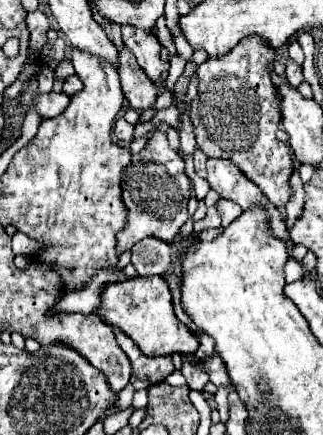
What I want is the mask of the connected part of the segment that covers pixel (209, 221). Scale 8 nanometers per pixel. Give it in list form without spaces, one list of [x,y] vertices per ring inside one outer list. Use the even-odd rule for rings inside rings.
[[[209,207],[207,209],[205,217],[193,224],[194,227],[194,234],[192,236],[193,240],[199,242],[200,241],[199,235],[201,231],[204,230],[206,227],[218,228],[220,227],[220,225],[221,225],[221,218],[216,208]]]

